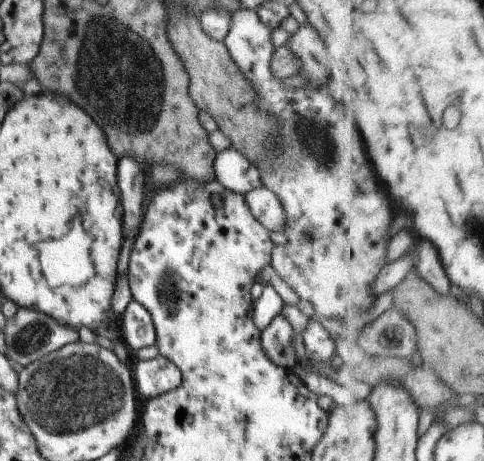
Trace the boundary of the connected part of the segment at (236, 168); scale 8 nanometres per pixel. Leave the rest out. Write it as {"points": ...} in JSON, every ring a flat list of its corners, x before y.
{"points":[[232,146,217,153,214,171,220,185,234,193,246,195,252,189,262,188,259,169]]}

